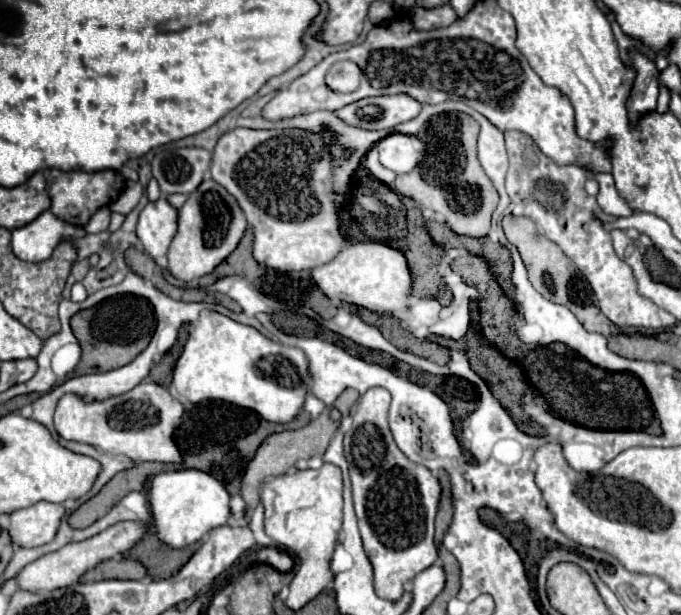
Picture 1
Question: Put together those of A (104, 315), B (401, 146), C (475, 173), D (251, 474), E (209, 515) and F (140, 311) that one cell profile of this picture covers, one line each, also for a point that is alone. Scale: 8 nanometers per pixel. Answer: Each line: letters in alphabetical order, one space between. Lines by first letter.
A F
B
C
D
E

